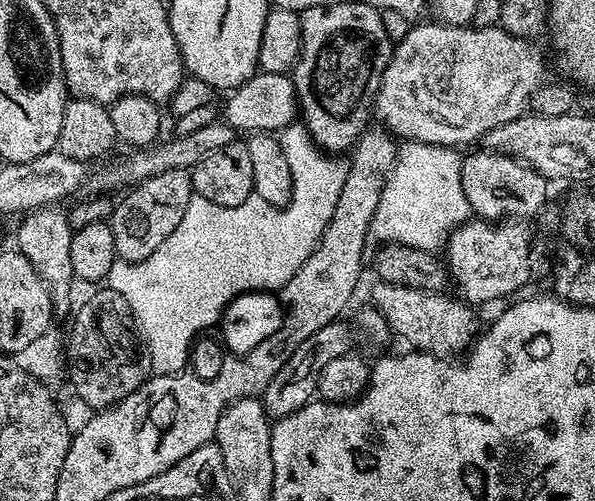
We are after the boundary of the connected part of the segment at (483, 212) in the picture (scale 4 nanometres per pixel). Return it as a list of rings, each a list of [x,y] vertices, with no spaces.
[[[466,152],[461,158],[463,195],[467,195],[470,210],[478,218],[494,223],[502,219],[530,219],[529,217],[535,216],[544,207],[545,196],[549,193],[550,186],[546,178],[531,167],[522,165],[514,157],[504,157],[502,153],[480,152]]]

